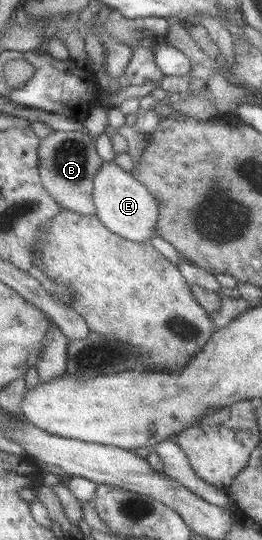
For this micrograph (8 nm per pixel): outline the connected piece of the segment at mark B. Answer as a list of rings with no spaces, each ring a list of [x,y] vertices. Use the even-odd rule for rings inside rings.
[[[56,130],[51,136],[42,139],[40,148],[40,169],[47,190],[51,191],[63,207],[79,212],[83,216],[98,214],[94,197],[96,176],[105,160],[97,152],[97,141],[93,142],[90,132]]]

